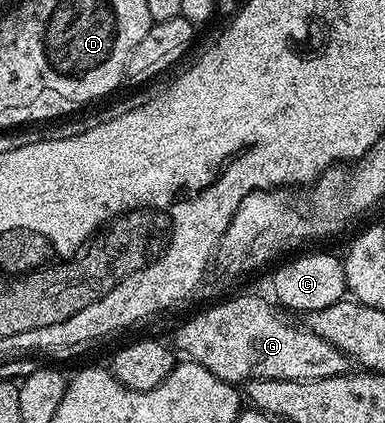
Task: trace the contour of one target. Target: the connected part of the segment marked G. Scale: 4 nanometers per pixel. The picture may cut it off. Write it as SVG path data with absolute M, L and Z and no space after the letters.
M232 297L223 301L193 312L187 318L189 321L176 329L175 348L180 348L187 360L206 367L210 375L223 381L247 383L317 381L349 372L350 358L345 353L338 351L334 343L326 343L326 339L311 333L303 324L291 325L284 321L285 314L271 300Z

